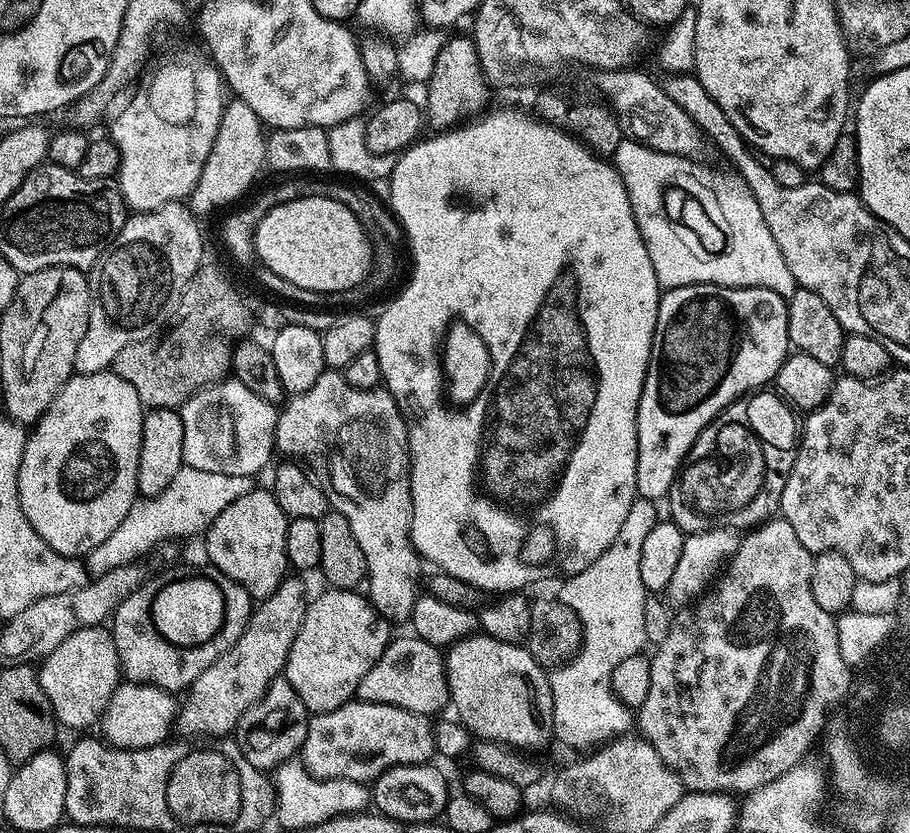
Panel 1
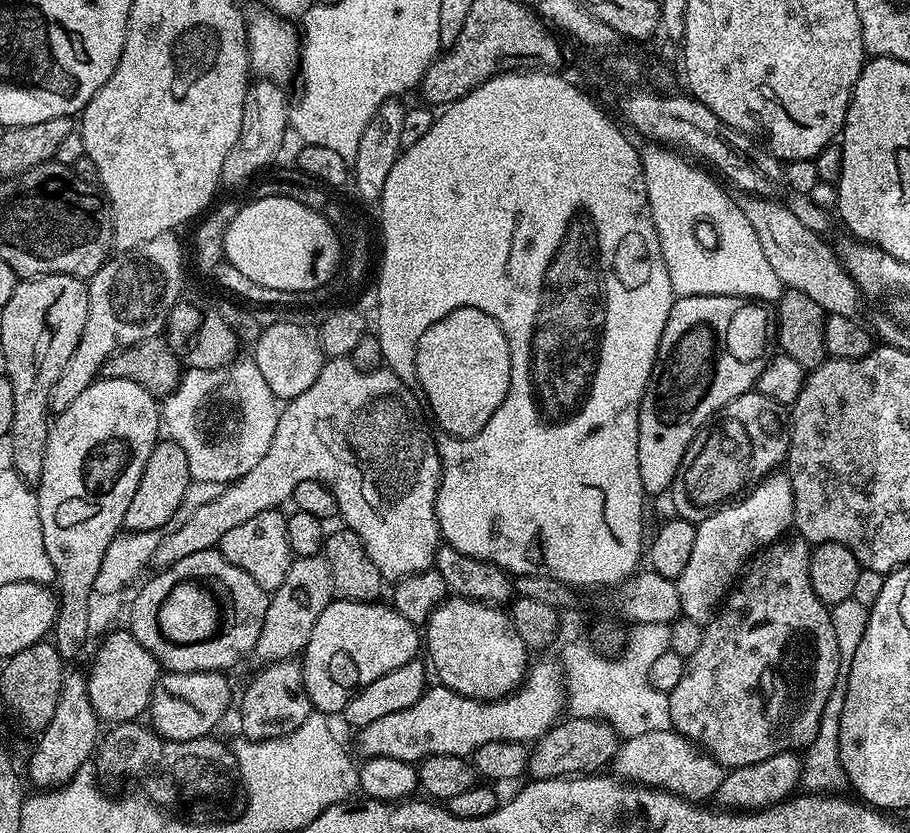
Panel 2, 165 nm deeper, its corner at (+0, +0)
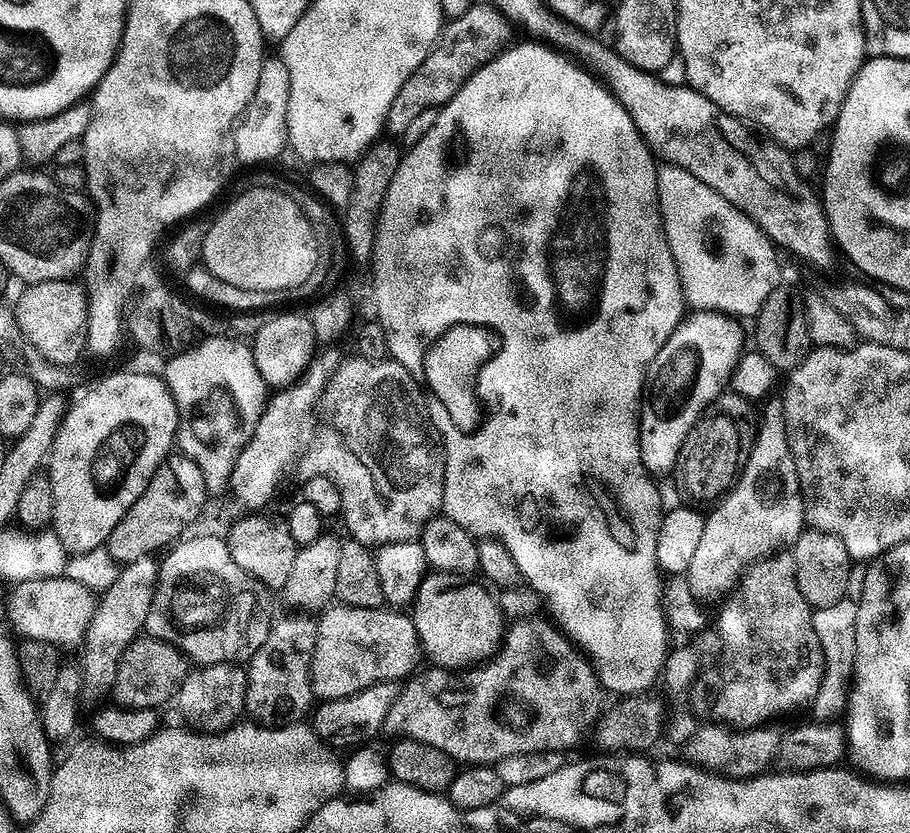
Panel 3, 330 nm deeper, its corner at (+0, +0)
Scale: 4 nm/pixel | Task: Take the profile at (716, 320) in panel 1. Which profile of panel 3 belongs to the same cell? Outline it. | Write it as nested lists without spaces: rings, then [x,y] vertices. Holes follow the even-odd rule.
[[[693,311],[685,317],[683,323],[666,338],[666,346],[658,350],[654,362],[648,364],[644,378],[644,391],[640,398],[640,457],[645,469],[653,477],[660,478],[671,473],[678,462],[678,454],[682,442],[686,442],[686,434],[699,422],[708,405],[722,395],[729,387],[734,366],[746,351],[744,332],[740,329],[741,321],[723,312]]]

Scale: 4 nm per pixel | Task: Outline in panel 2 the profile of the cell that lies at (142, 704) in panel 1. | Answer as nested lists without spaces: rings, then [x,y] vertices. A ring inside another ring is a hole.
[[[168,672],[157,680],[148,703],[151,731],[165,740],[203,740],[228,712],[234,692],[224,672]]]

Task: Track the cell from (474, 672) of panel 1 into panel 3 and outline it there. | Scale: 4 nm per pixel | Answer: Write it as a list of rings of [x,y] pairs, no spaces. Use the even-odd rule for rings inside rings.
[[[429,571],[424,577],[422,586],[418,586],[416,599],[410,605],[410,615],[416,633],[420,639],[420,647],[423,655],[428,656],[437,668],[450,668],[463,670],[473,667],[494,656],[500,646],[506,631],[506,617],[500,610],[500,601],[495,595],[487,592],[489,589],[483,583],[480,584],[456,584],[448,588],[449,573]]]

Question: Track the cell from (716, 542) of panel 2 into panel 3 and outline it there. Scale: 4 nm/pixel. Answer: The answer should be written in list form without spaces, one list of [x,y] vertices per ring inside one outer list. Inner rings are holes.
[[[772,399],[763,401],[760,421],[754,424],[752,449],[739,480],[705,517],[701,543],[686,573],[688,588],[702,602],[729,595],[749,565],[787,549],[805,531],[804,499],[788,445],[784,401]]]

